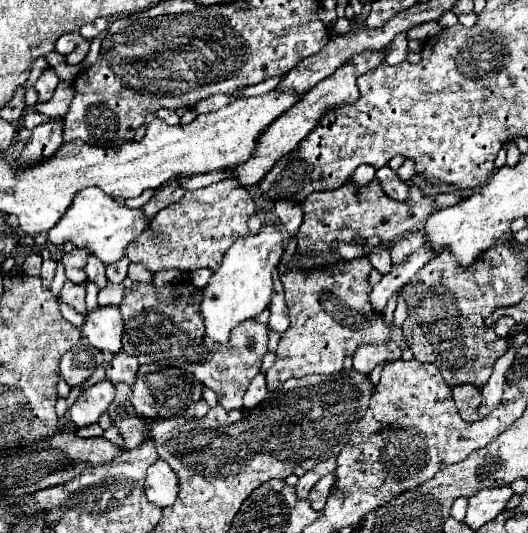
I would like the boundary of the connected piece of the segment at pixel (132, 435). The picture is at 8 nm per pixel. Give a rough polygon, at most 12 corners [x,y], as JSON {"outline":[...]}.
{"outline":[[117,384],[109,406],[111,420],[125,440],[137,448],[149,420],[135,414],[131,388]]}

